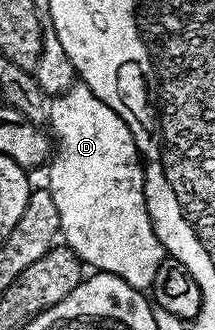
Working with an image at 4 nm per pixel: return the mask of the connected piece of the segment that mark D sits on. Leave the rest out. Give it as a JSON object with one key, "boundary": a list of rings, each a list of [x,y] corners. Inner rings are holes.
{"boundary":[[[77,81],[62,95],[51,99],[50,130],[57,140],[57,152],[50,160],[51,172],[46,186],[51,192],[57,213],[61,213],[61,239],[88,268],[113,273],[123,281],[129,281],[138,291],[146,292],[157,277],[157,269],[163,263],[165,252],[147,212],[143,192],[143,164],[139,147],[125,121],[101,97],[93,93],[81,81]]]}

